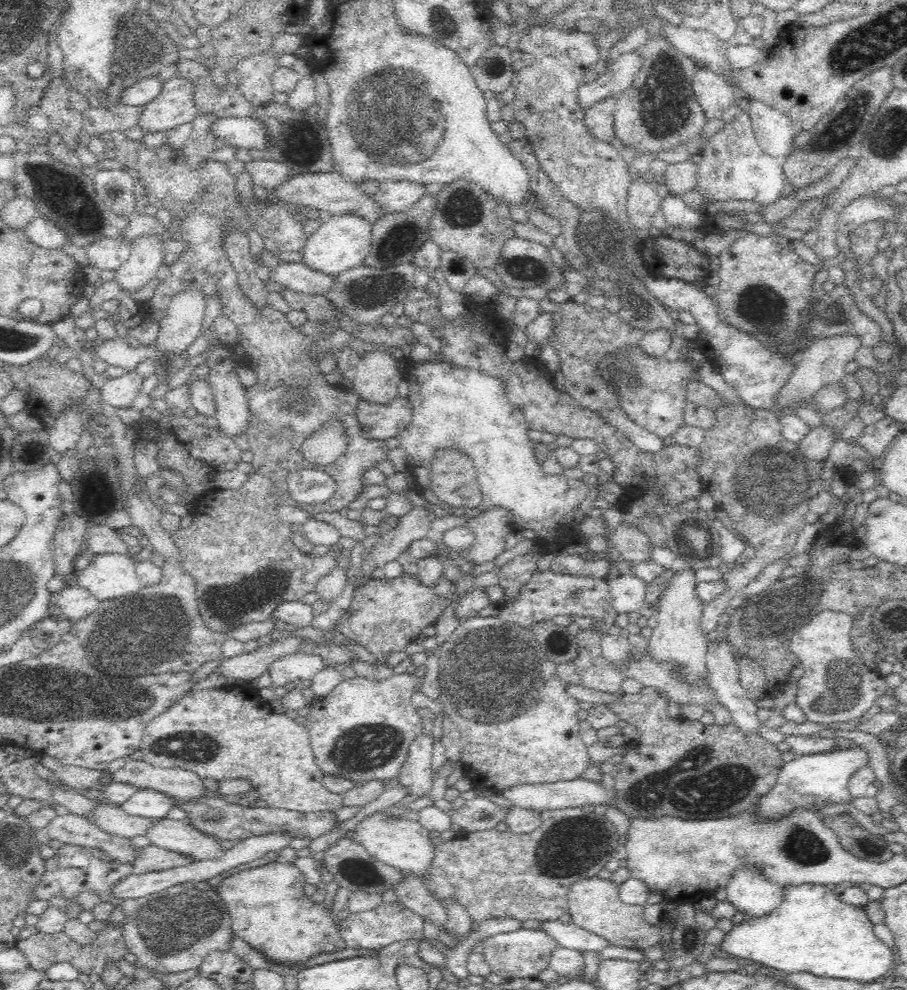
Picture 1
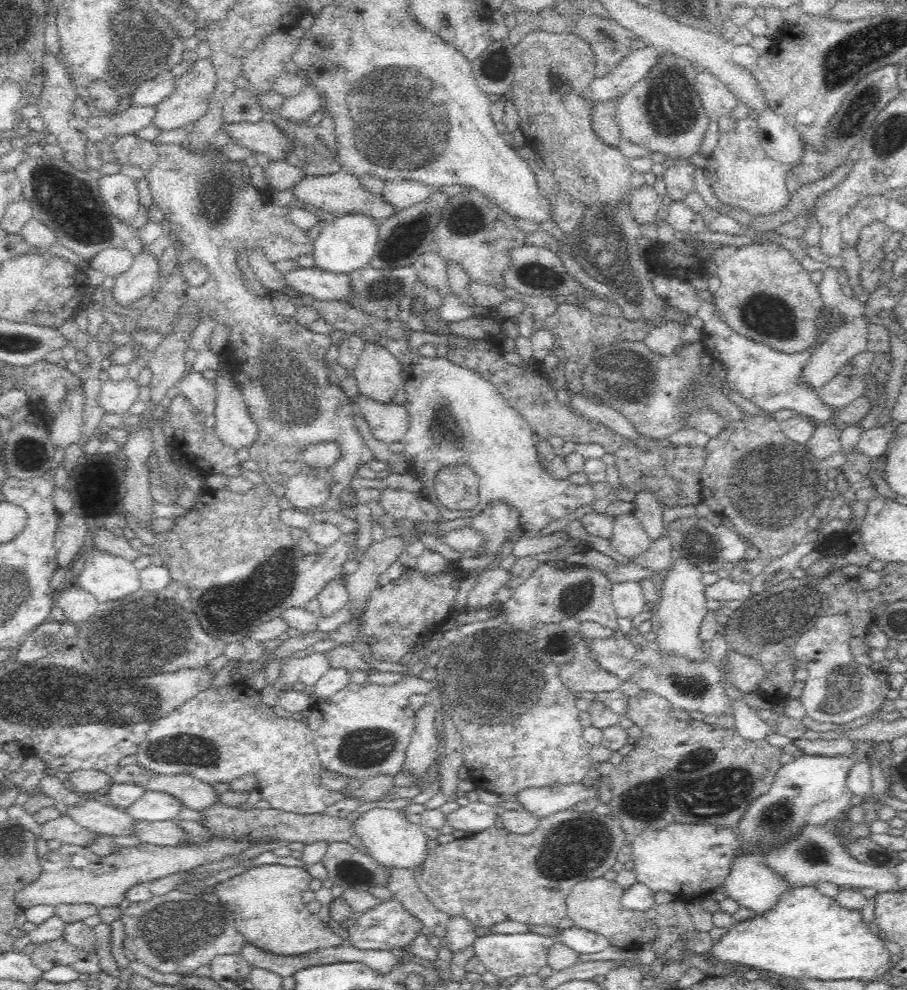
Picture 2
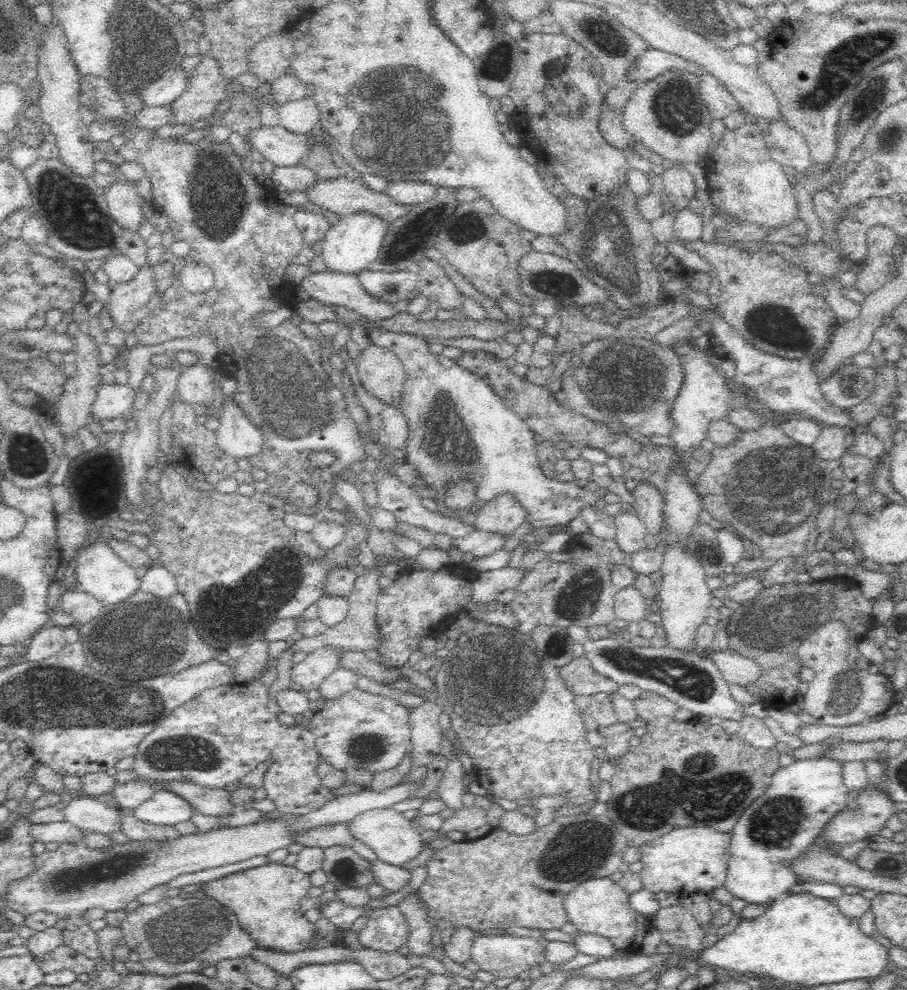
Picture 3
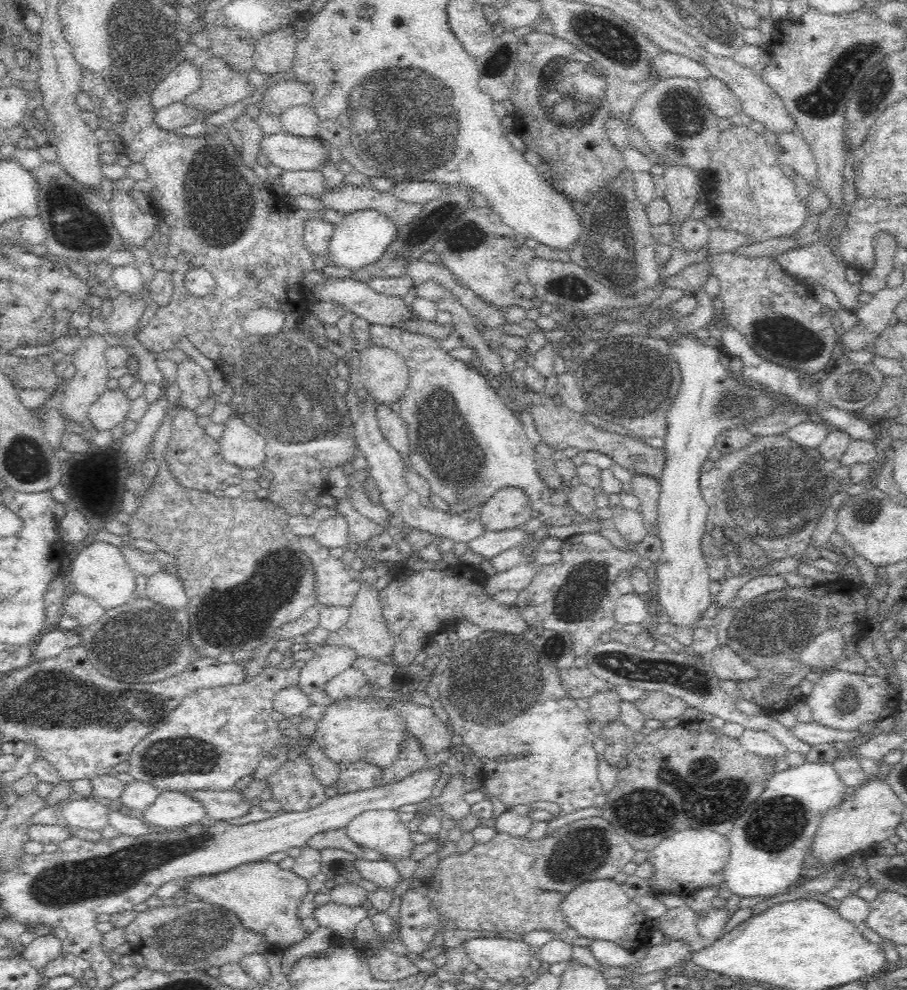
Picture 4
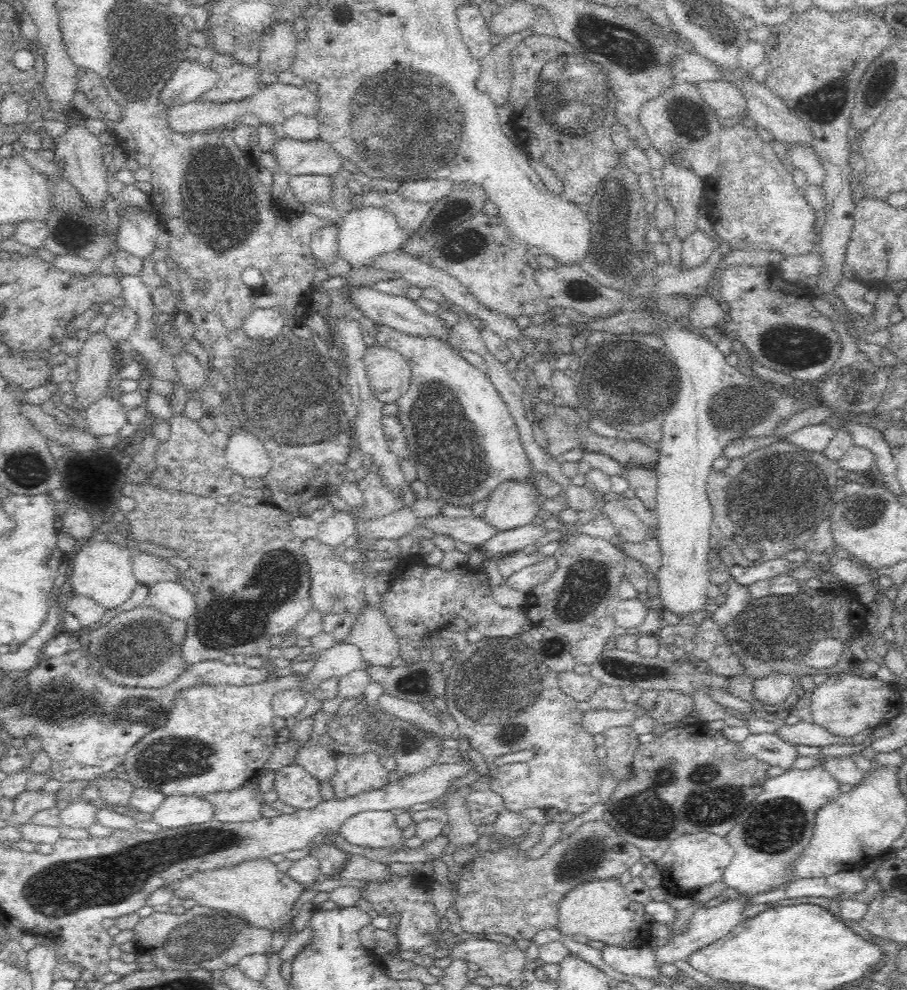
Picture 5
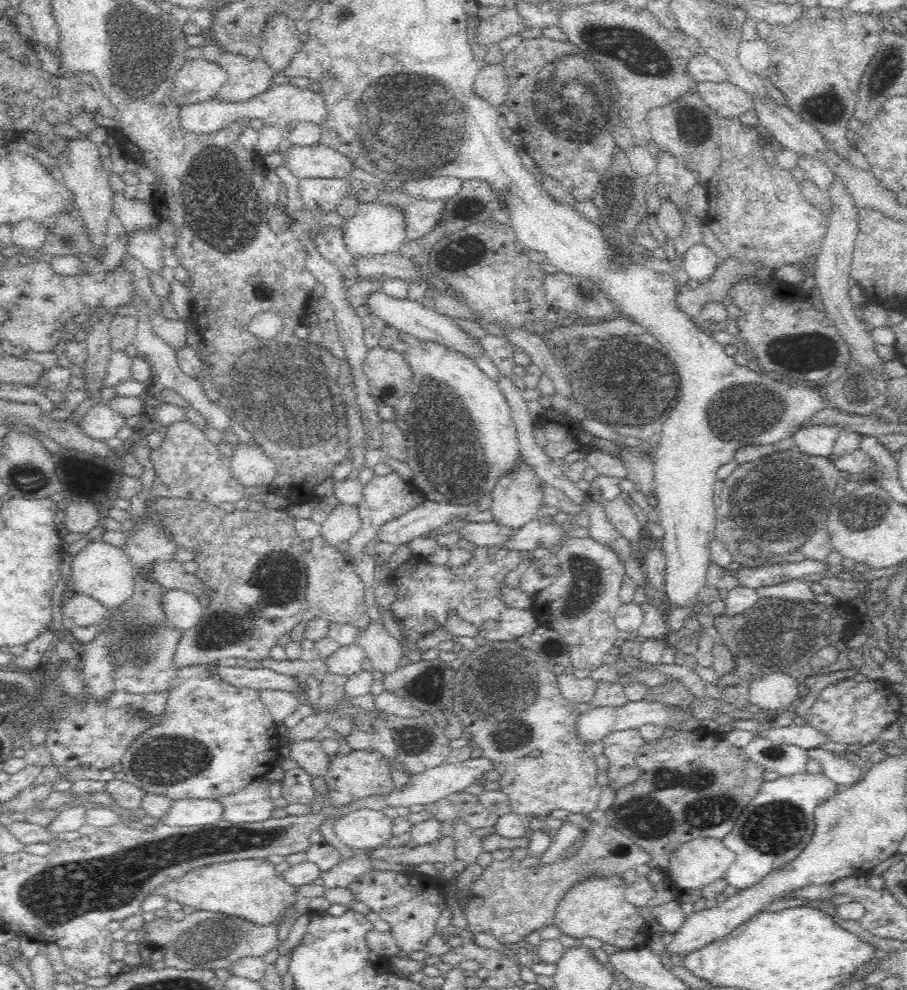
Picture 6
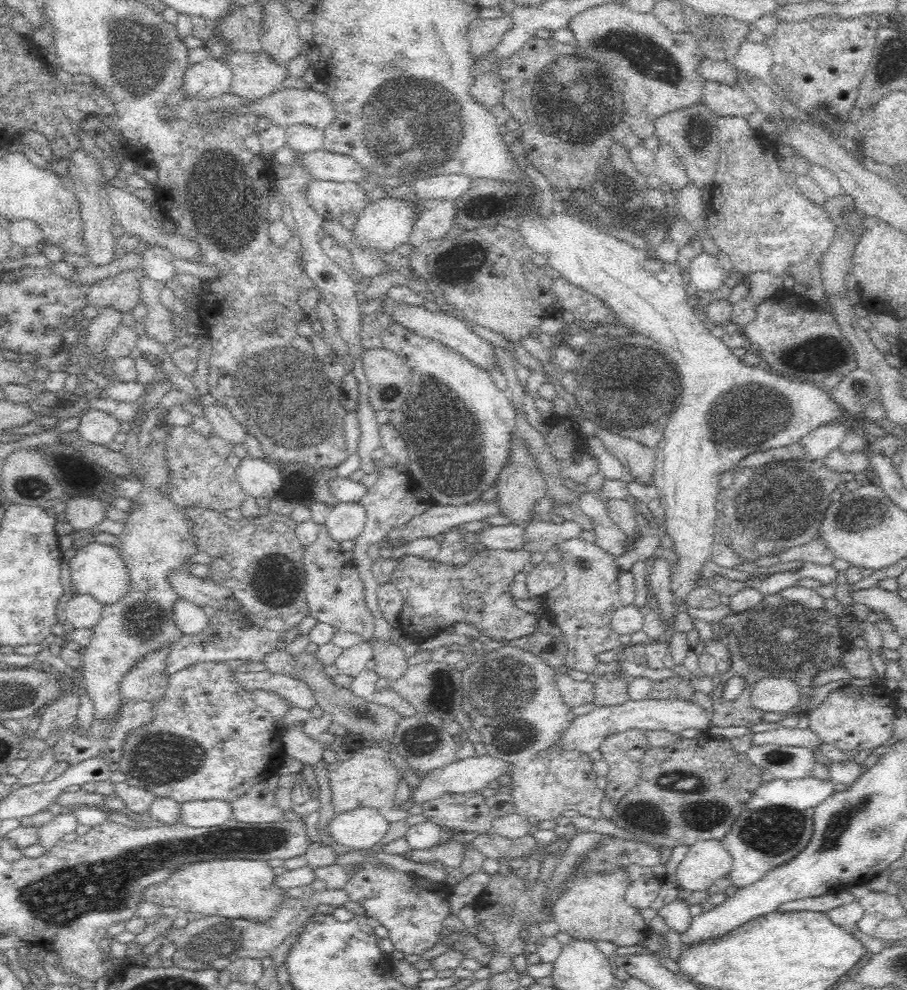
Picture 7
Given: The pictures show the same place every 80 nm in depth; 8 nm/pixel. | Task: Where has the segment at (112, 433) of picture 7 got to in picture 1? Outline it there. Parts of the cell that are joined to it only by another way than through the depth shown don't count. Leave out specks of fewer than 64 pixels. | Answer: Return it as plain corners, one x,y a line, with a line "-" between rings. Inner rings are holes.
128,371
118,378
106,378
100,388
104,404
116,410
132,407
142,382
142,377
136,371

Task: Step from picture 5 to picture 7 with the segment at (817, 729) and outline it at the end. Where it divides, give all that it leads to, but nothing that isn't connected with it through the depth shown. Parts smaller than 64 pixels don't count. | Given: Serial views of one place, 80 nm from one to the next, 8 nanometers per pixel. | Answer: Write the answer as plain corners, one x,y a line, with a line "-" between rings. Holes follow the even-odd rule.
780,727
777,730
758,731
751,736
753,746
794,746
815,750
819,745
816,734
808,729
798,729

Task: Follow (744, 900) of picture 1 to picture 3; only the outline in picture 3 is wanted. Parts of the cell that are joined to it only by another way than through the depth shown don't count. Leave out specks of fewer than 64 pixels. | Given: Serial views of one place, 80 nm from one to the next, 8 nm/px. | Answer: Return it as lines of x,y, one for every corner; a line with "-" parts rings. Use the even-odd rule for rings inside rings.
828,757
819,760
797,760
786,768
778,768
773,774
770,786
758,797
740,820
733,826
730,836
729,861
726,878
723,884
732,896
751,905
762,905
766,908
784,893
791,892
796,882
793,866
801,859
807,848
820,836
824,824
846,807
849,790
842,782
841,764

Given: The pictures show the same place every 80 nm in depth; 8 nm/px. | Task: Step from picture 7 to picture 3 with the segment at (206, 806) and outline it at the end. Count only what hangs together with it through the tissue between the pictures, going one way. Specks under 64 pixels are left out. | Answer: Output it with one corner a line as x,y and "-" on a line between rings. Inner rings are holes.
157,790
143,805
135,808
133,814
138,820
148,824
170,825
188,822
197,810
175,792

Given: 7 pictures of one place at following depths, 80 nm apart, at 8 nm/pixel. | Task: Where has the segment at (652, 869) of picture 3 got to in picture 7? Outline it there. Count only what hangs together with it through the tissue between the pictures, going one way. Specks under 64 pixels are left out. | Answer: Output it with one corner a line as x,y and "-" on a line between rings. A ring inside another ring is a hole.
698,841
678,865
678,886
690,892
707,891
717,880
729,874
731,865
732,859
721,841

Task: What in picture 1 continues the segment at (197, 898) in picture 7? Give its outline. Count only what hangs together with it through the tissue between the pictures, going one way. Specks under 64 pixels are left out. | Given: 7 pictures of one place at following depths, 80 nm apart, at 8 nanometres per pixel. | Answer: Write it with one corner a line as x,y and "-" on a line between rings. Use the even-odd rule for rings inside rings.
282,861
245,870
223,879
215,887
215,892
224,902
236,937
245,940
252,948
265,954
274,962
302,964
312,956
322,954
322,952
336,952
347,946
334,921
326,914
323,905
315,905
305,896
306,884
304,873
298,867

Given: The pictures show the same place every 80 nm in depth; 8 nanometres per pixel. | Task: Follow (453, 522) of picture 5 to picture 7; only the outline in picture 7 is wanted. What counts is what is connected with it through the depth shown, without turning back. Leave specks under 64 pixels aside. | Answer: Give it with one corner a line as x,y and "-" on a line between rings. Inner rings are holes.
518,525
495,526
479,532
479,544
494,550
526,550
525,529

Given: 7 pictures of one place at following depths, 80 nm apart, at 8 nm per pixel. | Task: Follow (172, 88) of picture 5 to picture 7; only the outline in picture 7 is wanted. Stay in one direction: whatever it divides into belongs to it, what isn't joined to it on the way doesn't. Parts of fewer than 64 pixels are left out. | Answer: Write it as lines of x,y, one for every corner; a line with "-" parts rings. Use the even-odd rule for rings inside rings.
207,58
189,65
185,74
185,97
210,100
231,92
232,69
226,60

